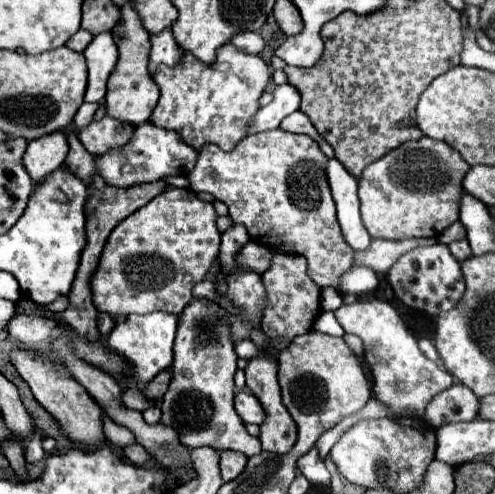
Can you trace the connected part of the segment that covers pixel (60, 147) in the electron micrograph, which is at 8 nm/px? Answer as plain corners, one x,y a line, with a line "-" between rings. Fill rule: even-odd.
56,131
46,137
30,141
22,161
34,185
40,185
50,173
64,165
66,155
68,155
66,135
62,131

